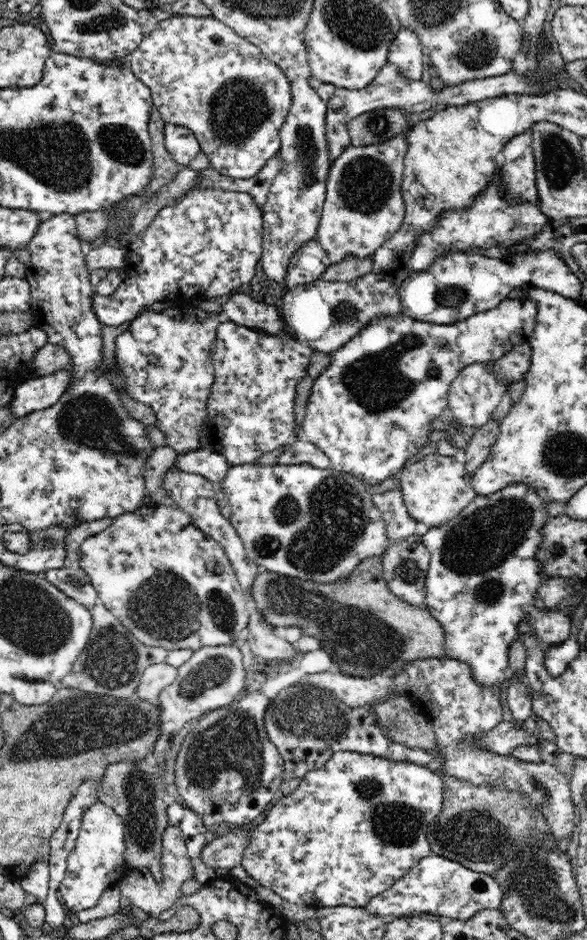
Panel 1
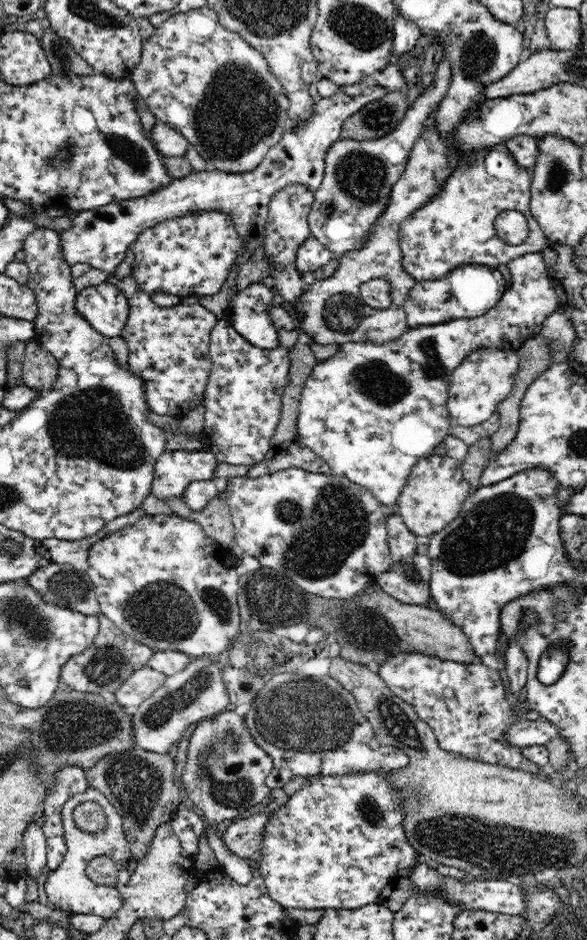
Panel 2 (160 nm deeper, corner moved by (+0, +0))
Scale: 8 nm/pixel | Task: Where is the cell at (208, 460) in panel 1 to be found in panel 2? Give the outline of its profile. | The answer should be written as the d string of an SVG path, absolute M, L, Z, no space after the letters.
M165 451L155 463L152 496L181 503L184 490L194 480L213 480L216 456L209 451Z

